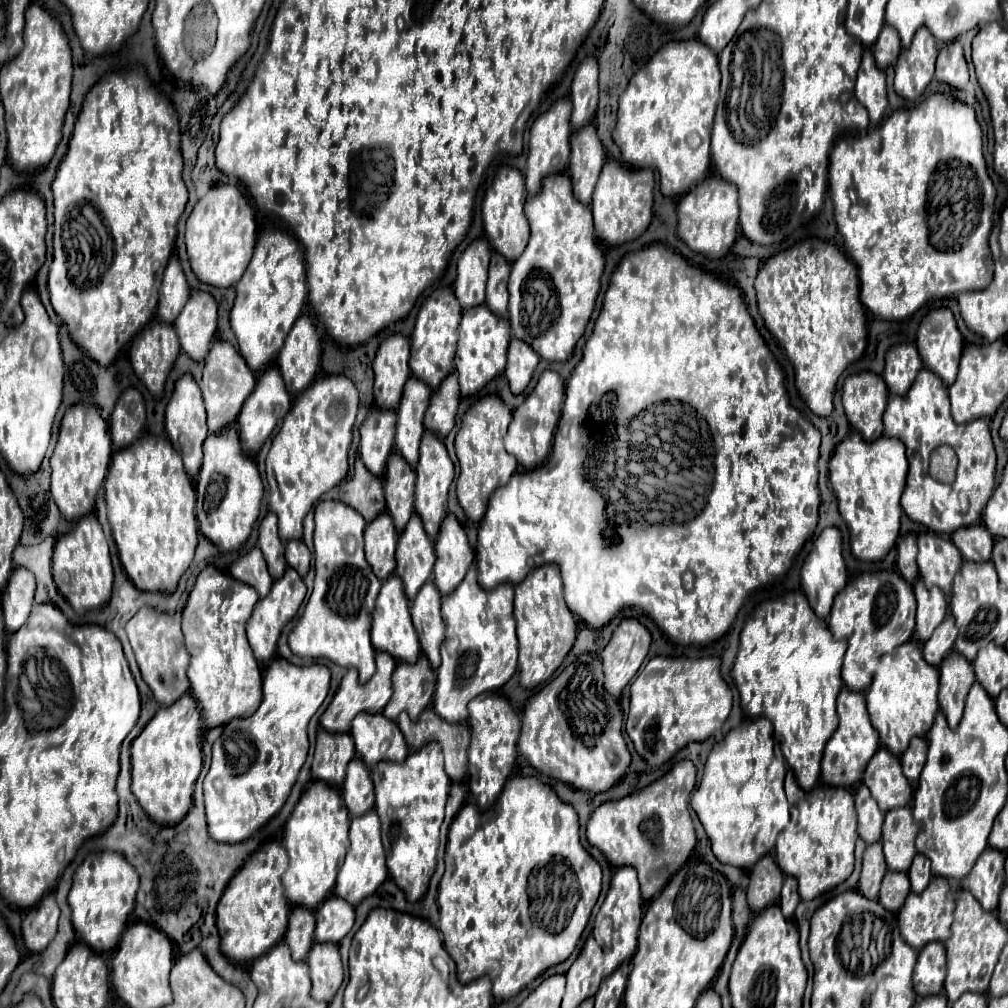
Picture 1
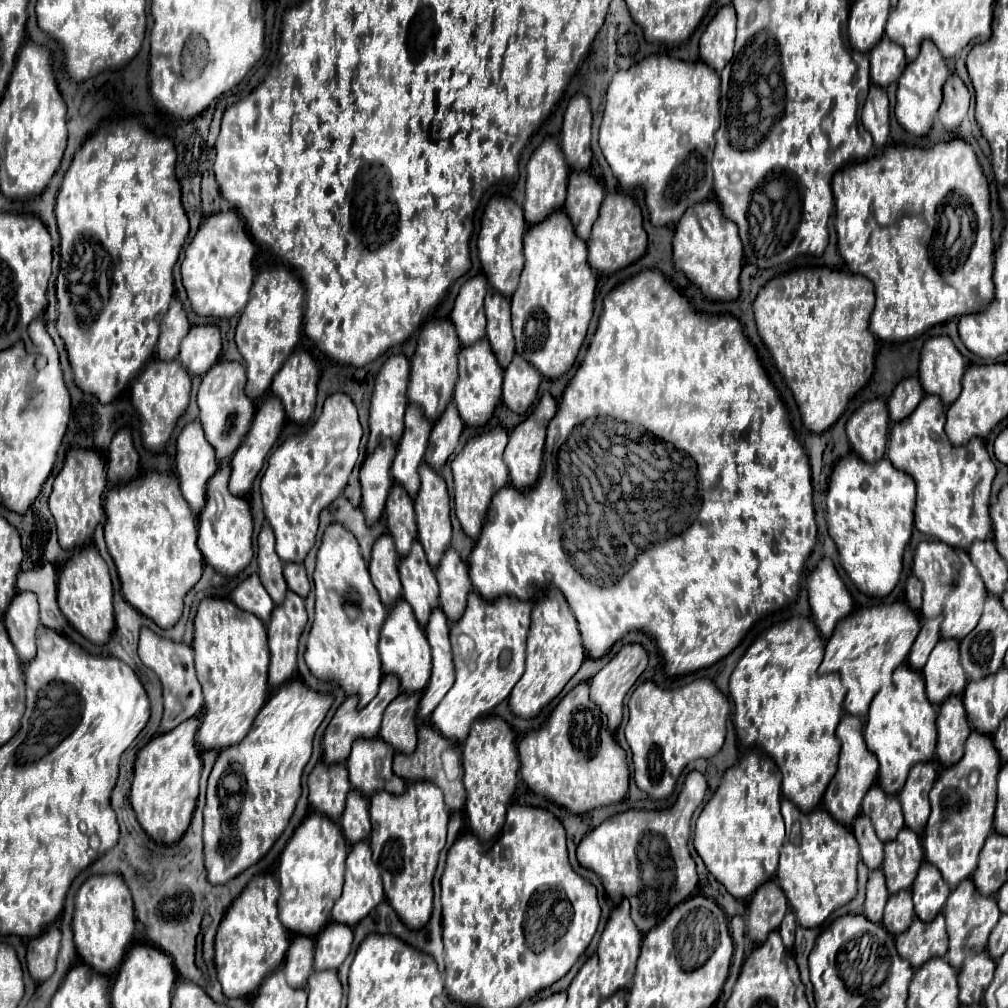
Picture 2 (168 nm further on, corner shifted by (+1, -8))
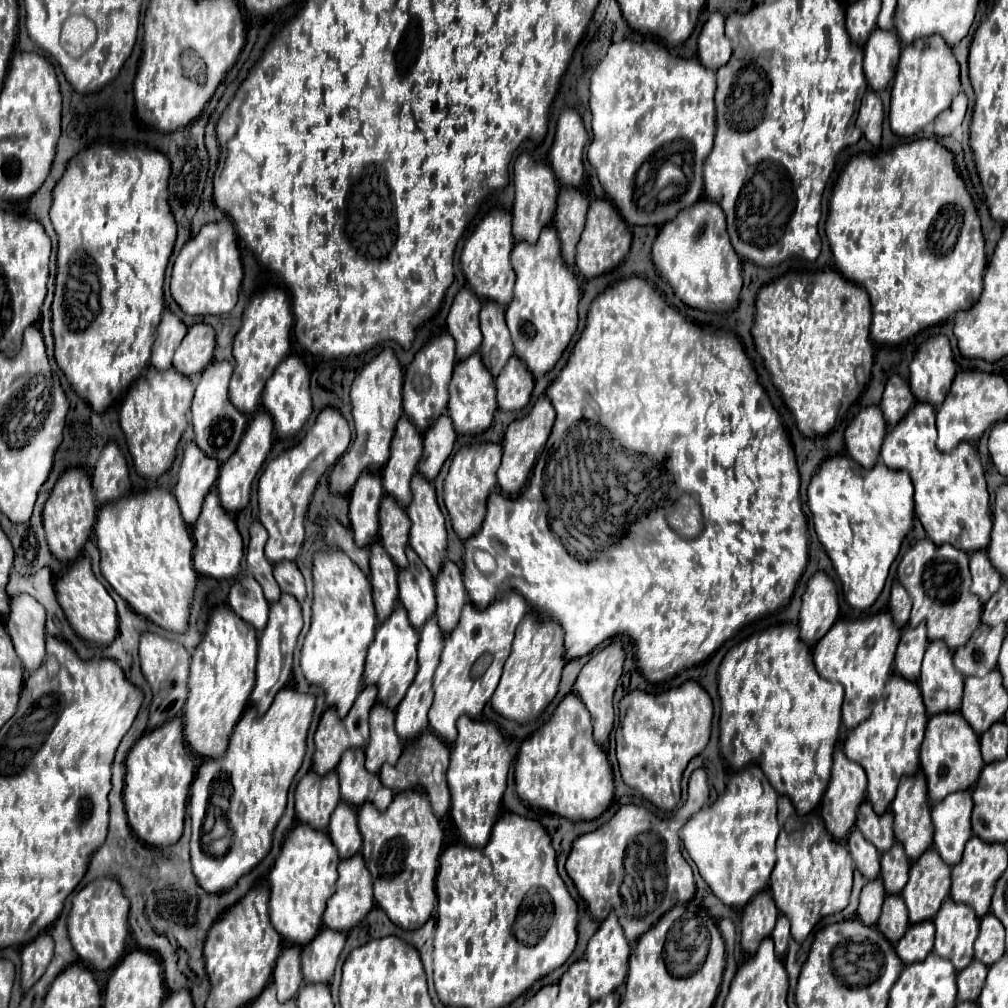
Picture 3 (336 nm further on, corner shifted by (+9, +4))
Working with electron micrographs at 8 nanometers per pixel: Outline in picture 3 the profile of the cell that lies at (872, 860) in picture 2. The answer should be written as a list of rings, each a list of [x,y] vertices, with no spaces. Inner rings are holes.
[[[858,827],[850,831],[846,837],[848,851],[856,863],[856,869],[866,877],[866,879],[876,879],[880,873],[880,853],[878,849],[860,833]]]

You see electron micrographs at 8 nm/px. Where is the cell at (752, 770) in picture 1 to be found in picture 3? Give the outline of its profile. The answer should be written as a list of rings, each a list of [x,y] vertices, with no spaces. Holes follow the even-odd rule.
[[[748,765],[734,771],[726,783],[726,791],[712,805],[692,815],[680,831],[690,859],[724,905],[742,909],[768,885],[776,861],[774,843],[780,833],[776,799],[778,793],[768,783],[762,769],[758,765]]]

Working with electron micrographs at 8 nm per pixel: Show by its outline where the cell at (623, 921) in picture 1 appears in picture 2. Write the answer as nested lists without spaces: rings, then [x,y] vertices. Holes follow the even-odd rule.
[[[624,899],[618,907],[614,907],[610,921],[602,933],[602,939],[598,943],[598,959],[600,959],[600,973],[598,973],[598,991],[602,999],[608,999],[612,991],[626,989],[626,985],[632,981],[632,975],[636,971],[636,959],[640,955],[640,943],[642,935],[636,929],[632,917],[630,917],[630,905]]]

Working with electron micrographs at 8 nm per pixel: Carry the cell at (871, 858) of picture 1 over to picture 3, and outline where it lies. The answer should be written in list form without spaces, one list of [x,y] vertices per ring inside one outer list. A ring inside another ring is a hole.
[[[876,877],[864,885],[862,895],[860,895],[860,905],[858,905],[858,919],[864,925],[876,925],[876,919],[880,917],[880,907],[882,907],[884,895],[886,895],[886,889],[884,889],[884,883],[880,877]]]

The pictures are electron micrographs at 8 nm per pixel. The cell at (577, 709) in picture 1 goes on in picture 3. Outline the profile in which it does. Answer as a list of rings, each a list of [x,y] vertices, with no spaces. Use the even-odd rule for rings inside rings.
[[[568,693],[552,717],[522,741],[514,777],[520,799],[572,821],[594,819],[610,807],[614,799],[614,773],[606,751],[594,741],[592,717],[576,693]]]

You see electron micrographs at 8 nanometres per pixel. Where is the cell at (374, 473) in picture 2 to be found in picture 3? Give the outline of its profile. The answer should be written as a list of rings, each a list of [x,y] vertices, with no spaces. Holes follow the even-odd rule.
[[[362,471],[350,493],[350,525],[356,545],[364,547],[376,541],[378,535],[378,507],[384,495],[382,477],[378,471]]]

